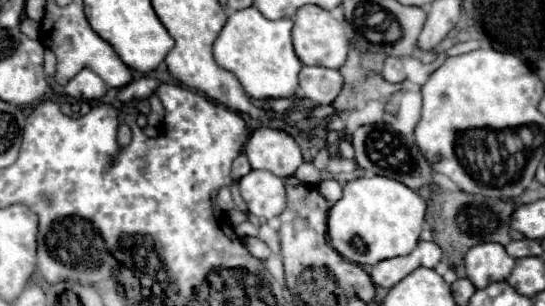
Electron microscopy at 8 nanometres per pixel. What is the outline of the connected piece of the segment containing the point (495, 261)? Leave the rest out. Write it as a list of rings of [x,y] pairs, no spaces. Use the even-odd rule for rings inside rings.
[[[479,243],[465,253],[465,267],[467,279],[483,289],[493,281],[505,281],[515,267],[515,259],[499,243]]]

